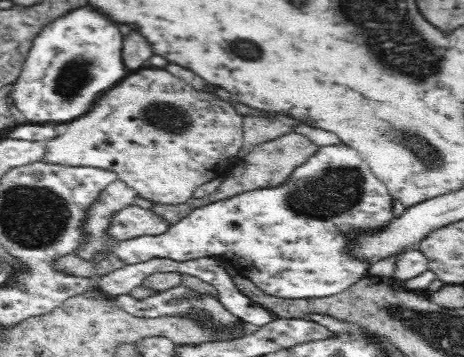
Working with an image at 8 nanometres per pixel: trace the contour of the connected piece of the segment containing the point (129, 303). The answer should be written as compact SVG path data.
M177 285L169 289L138 300L129 294L116 296L115 303L127 313L140 318L160 318L160 317L183 317L193 321L193 324L200 325L204 332L218 334L218 341L239 339L255 330L250 325L242 321L240 317L233 315L213 293L197 293L187 286Z

